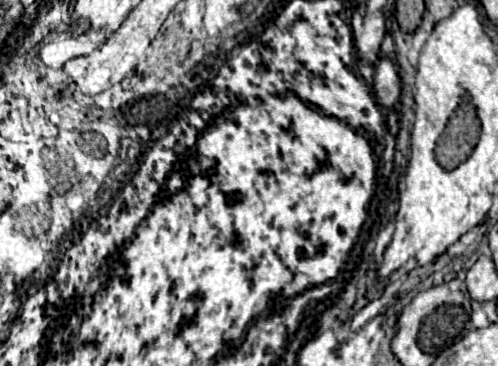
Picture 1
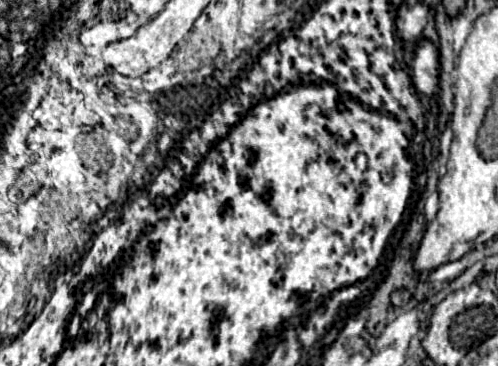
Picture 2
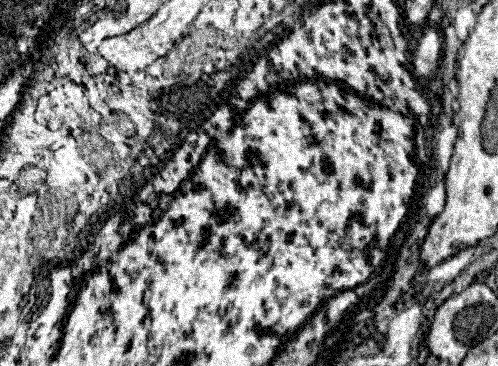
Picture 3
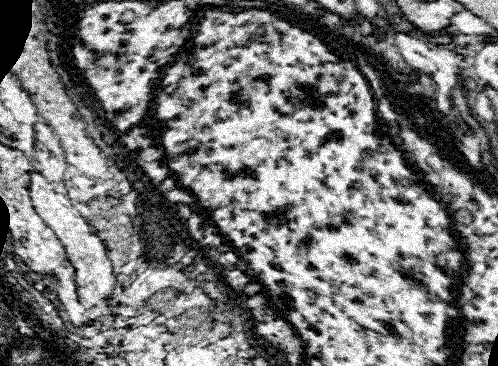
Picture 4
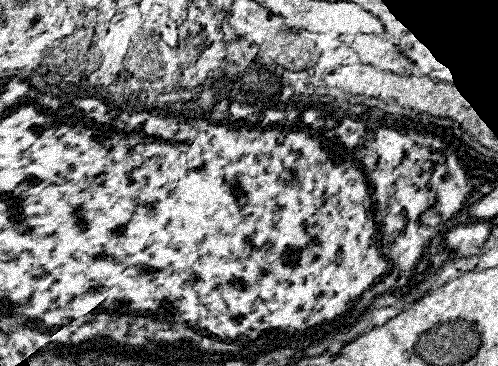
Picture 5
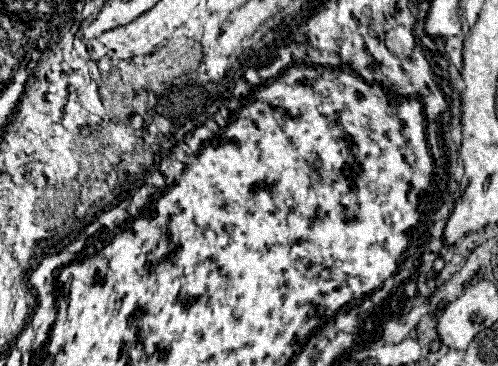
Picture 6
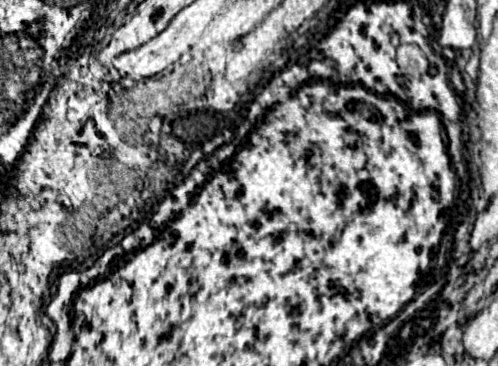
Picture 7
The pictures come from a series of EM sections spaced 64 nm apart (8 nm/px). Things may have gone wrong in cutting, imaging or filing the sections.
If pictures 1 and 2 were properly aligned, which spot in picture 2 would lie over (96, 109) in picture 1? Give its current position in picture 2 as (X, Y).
(133, 96)

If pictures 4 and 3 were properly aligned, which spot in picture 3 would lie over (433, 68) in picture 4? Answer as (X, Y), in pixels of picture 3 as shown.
(394, 345)

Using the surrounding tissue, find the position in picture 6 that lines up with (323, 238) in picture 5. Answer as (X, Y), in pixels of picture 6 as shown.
(354, 140)

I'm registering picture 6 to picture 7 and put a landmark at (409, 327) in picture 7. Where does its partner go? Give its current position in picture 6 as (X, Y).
(388, 309)

